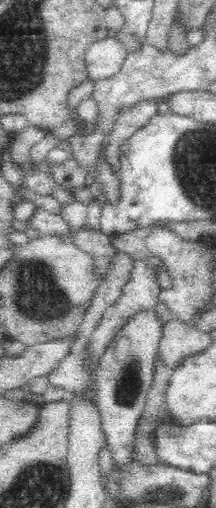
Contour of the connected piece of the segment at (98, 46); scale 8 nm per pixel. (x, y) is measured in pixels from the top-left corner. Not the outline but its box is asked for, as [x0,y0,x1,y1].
[83,38,127,80]

